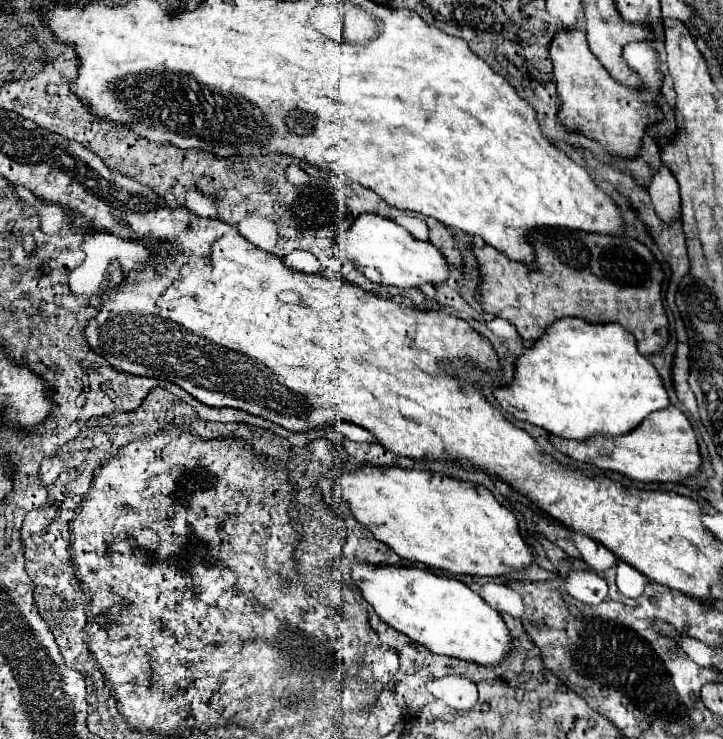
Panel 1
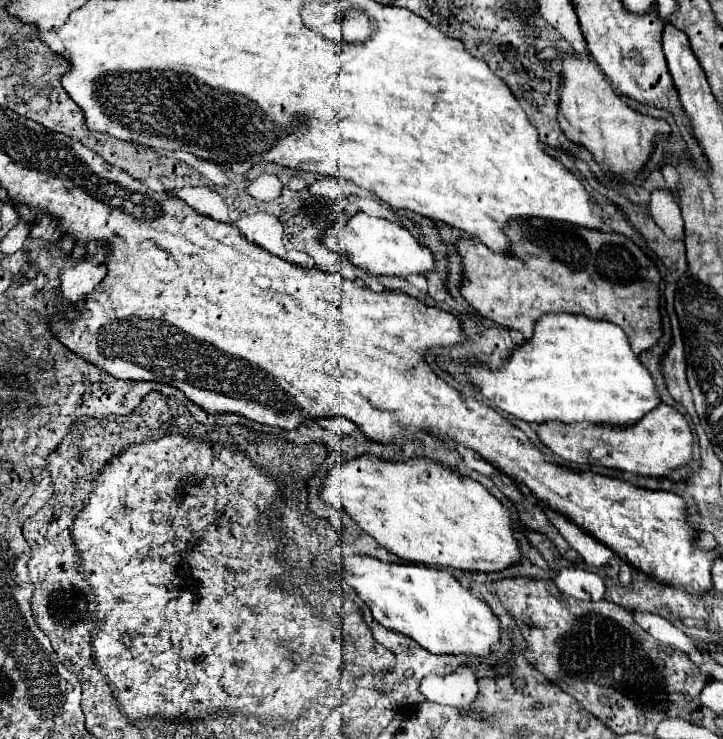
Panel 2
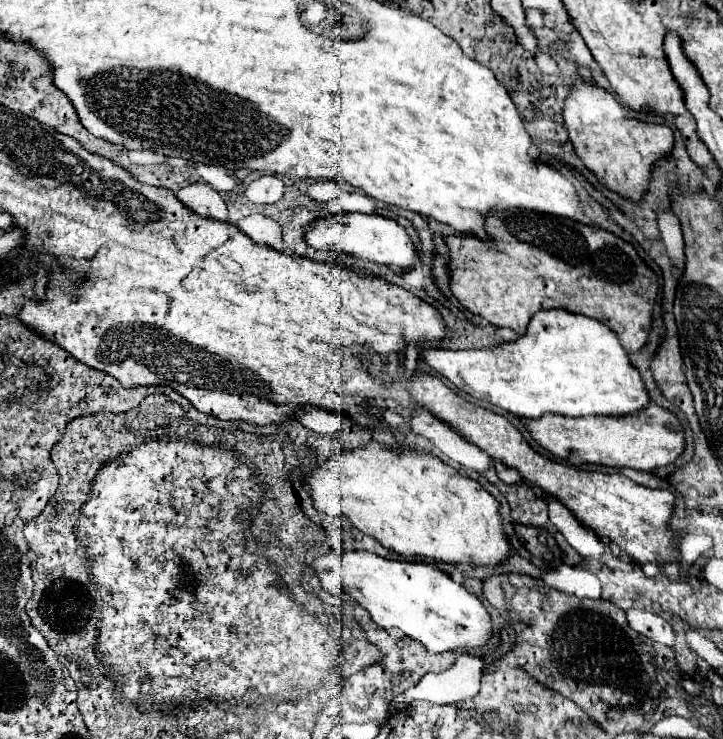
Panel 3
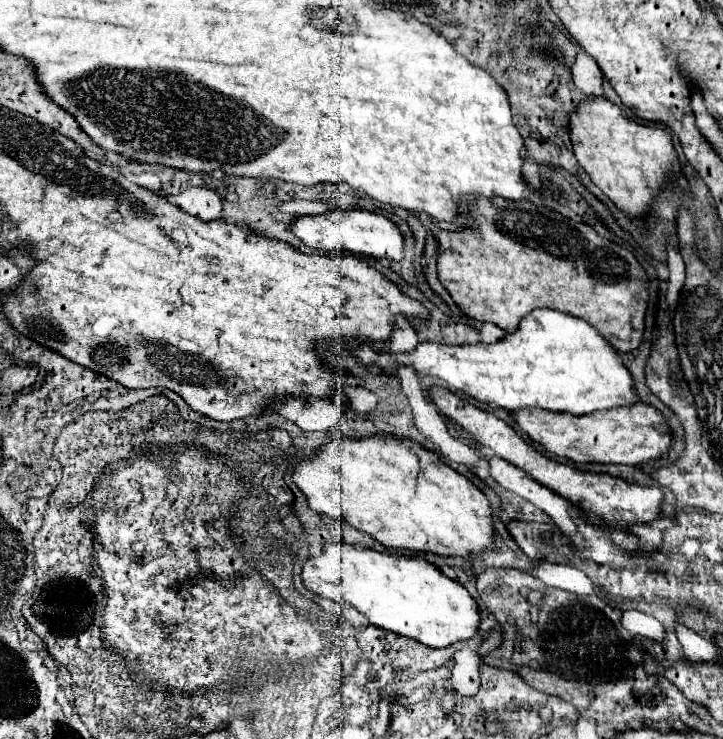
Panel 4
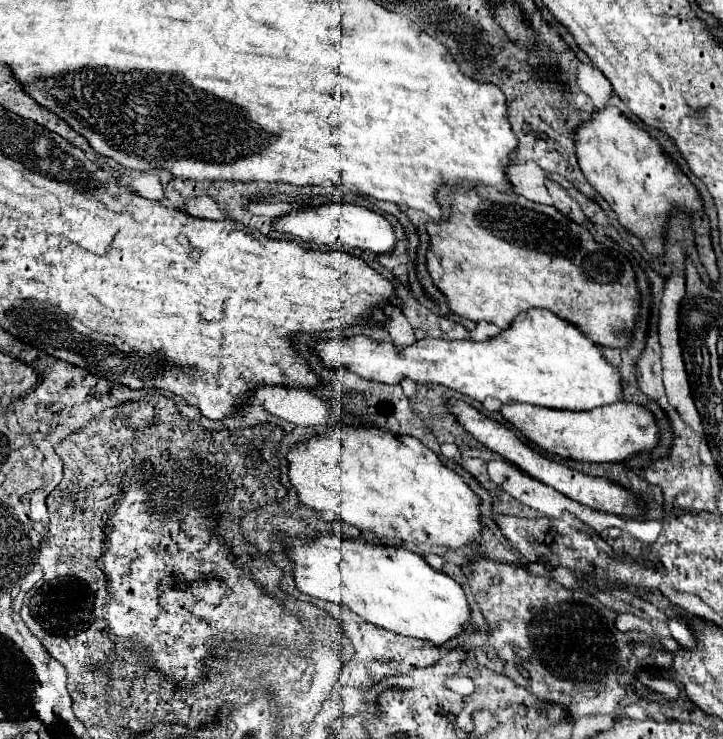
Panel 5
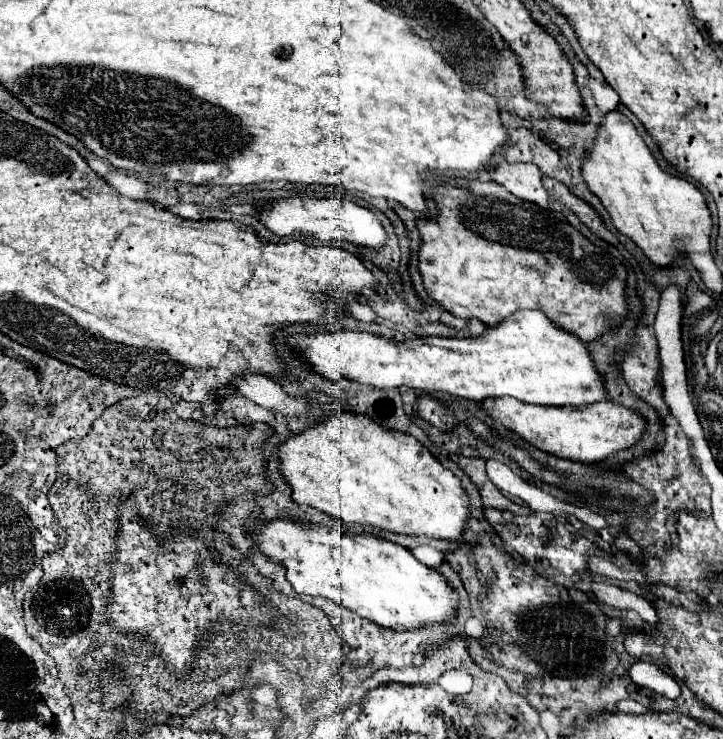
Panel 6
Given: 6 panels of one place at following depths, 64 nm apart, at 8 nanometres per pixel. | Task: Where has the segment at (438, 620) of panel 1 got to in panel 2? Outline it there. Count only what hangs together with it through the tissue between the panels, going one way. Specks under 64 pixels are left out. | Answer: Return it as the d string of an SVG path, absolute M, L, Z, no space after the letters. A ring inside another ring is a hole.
M348 556L338 560L340 578L354 588L356 596L372 610L378 624L416 640L430 654L474 654L488 656L492 646L498 644L498 618L486 602L474 598L448 570L416 566L416 564L386 564L372 556Z

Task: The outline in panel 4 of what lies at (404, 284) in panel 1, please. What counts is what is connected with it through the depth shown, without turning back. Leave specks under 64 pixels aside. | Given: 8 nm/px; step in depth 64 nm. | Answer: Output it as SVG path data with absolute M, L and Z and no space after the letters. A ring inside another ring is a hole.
M328 210L324 214L316 216L298 216L290 222L290 230L296 238L300 238L306 246L314 250L348 250L348 252L358 252L358 254L368 254L368 256L384 256L384 258L394 258L400 260L404 252L404 240L396 228L394 222L388 218L368 212L368 210Z

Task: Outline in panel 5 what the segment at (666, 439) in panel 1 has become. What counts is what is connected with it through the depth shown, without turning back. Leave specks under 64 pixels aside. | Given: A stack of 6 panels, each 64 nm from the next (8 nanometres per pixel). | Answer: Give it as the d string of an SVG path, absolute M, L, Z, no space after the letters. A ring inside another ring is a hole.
M630 402L592 408L592 412L550 412L550 408L530 404L502 404L500 414L542 450L580 462L622 462L658 444L658 428L652 414Z

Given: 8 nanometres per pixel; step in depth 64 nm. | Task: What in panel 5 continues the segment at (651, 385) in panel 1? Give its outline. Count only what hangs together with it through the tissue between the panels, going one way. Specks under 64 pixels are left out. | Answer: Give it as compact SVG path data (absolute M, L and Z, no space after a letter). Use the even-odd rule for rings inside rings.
M532 308L514 318L510 328L502 330L498 336L484 342L474 340L440 340L424 338L416 340L410 346L396 346L392 342L376 342L368 336L352 338L328 338L314 344L314 352L326 368L340 372L354 372L364 380L382 382L382 384L400 384L404 378L410 378L416 384L440 384L460 394L466 394L478 402L486 398L496 398L500 402L526 402L544 408L556 410L592 410L622 400L620 374L614 366L606 362L602 350L596 342L588 340L578 328L566 320L554 316L550 310Z

